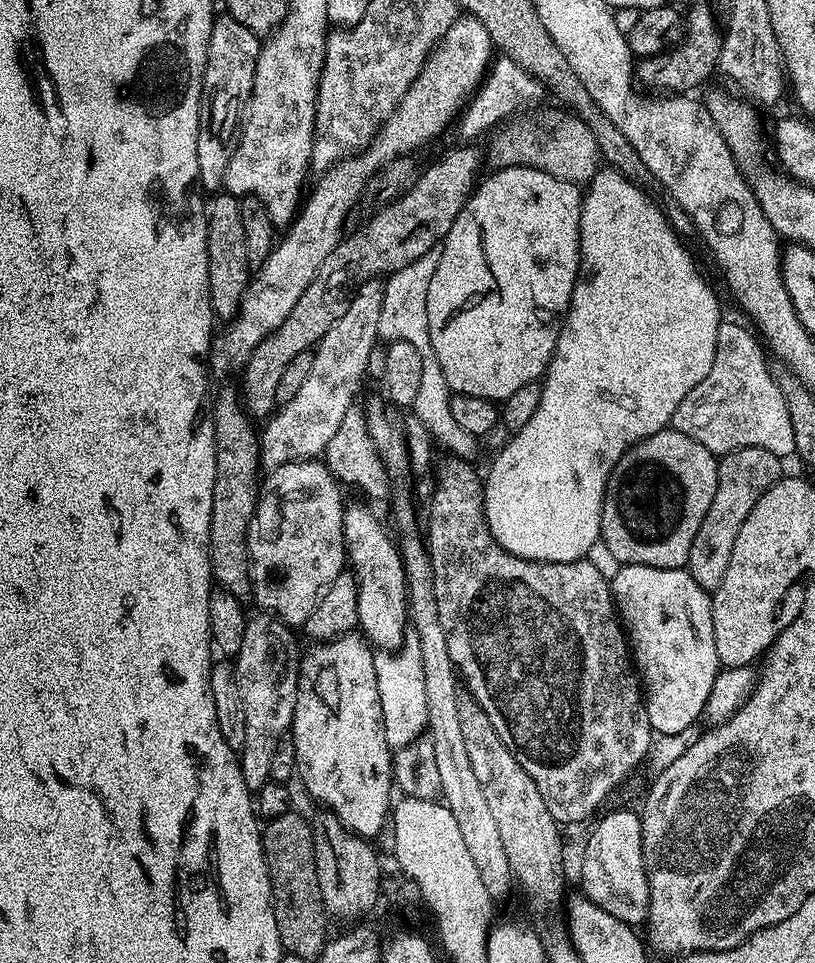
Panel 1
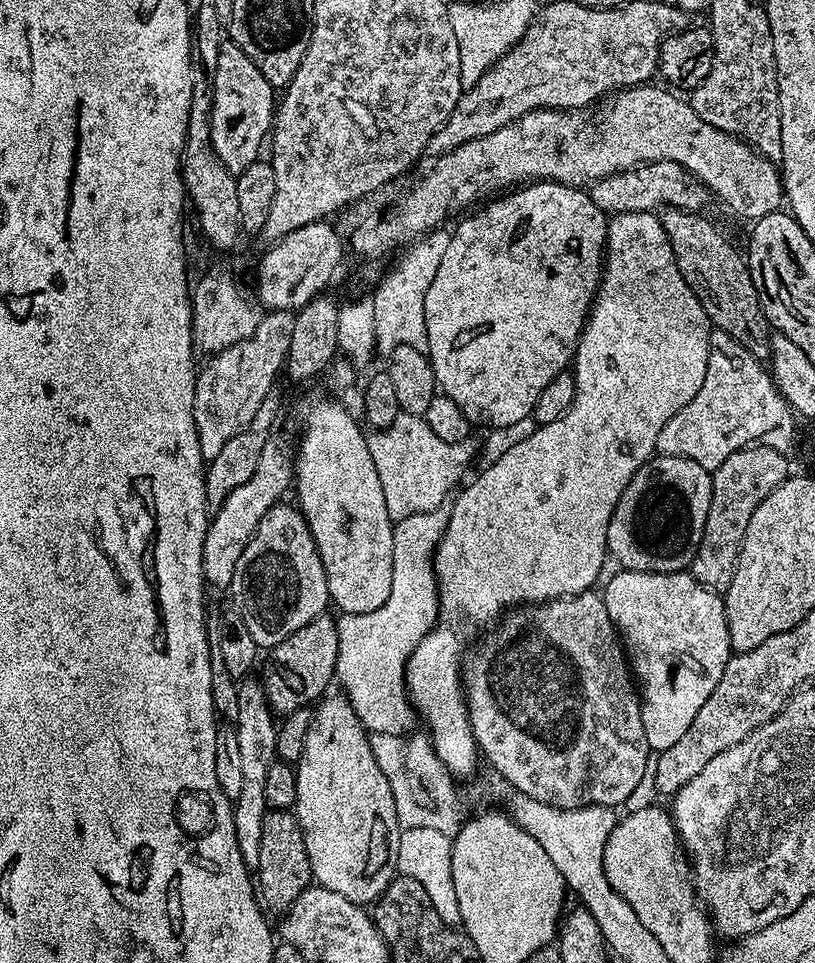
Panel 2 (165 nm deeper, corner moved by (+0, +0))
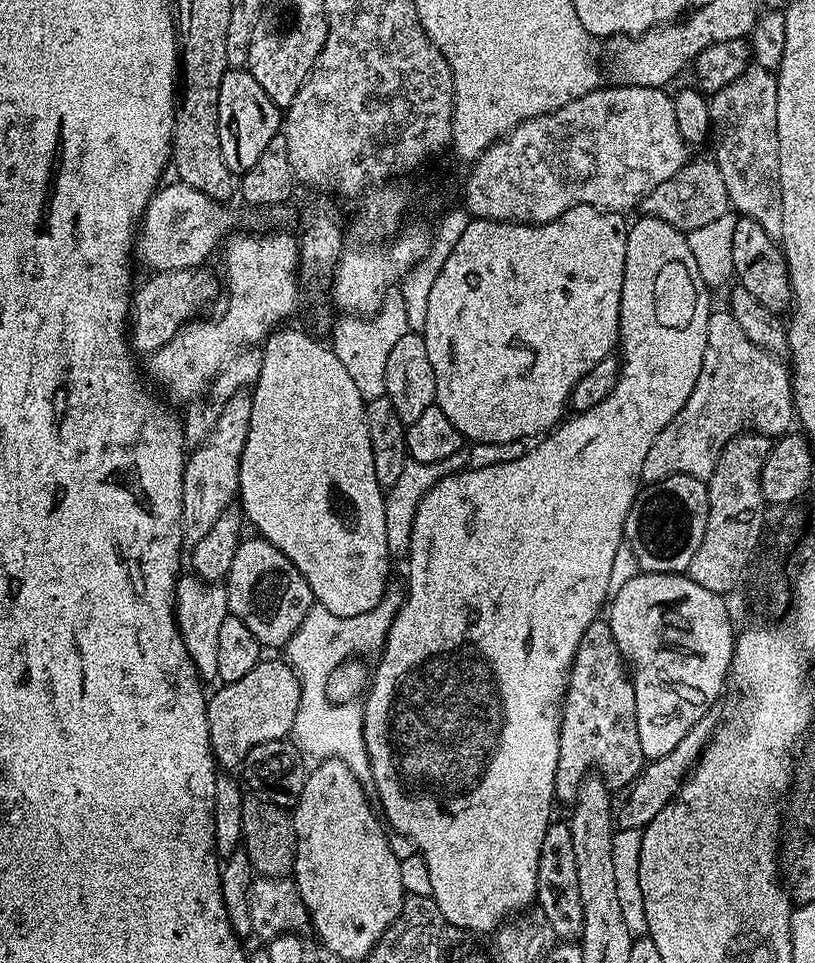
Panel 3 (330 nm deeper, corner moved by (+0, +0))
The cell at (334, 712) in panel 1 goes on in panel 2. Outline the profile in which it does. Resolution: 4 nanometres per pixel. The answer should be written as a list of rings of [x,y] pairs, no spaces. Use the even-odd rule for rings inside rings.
[[[325,695],[315,705],[302,754],[294,765],[298,778],[294,815],[306,842],[306,854],[310,854],[313,881],[319,887],[334,890],[334,894],[342,894],[342,898],[350,902],[368,906],[379,900],[386,886],[390,886],[398,874],[396,859],[402,829],[394,810],[394,794],[390,794],[390,782],[386,782],[386,774],[382,774],[372,753],[370,732],[360,721],[346,695],[332,695]]]

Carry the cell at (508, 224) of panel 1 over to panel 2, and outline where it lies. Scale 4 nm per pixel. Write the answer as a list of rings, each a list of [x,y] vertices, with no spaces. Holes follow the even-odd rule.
[[[538,180],[531,186],[520,186],[504,195],[508,194],[501,200],[489,199],[481,212],[473,211],[470,214],[473,216],[462,221],[458,228],[451,229],[444,260],[439,263],[437,277],[430,284],[425,298],[425,332],[428,340],[426,355],[436,373],[439,391],[449,396],[458,405],[458,410],[467,412],[472,425],[480,426],[484,420],[488,428],[508,428],[511,424],[522,423],[524,419],[527,421],[534,410],[534,402],[538,402],[538,394],[542,394],[547,384],[554,382],[554,378],[558,378],[558,374],[571,365],[572,357],[576,354],[576,343],[580,341],[584,323],[592,308],[593,293],[600,287],[608,243],[609,217],[601,208],[594,206],[591,195],[584,188],[558,184],[554,180]]]

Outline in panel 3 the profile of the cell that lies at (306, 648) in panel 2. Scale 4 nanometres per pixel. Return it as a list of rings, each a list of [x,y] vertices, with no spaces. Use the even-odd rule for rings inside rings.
[[[262,658],[256,663],[254,670],[250,670],[250,674],[246,674],[246,678],[238,678],[238,682],[233,684],[221,683],[219,687],[220,689],[216,693],[208,696],[208,729],[210,730],[212,756],[221,769],[239,769],[243,765],[246,754],[250,750],[254,750],[254,746],[262,746],[262,742],[285,739],[291,733],[294,718],[298,714],[300,678],[287,659]]]

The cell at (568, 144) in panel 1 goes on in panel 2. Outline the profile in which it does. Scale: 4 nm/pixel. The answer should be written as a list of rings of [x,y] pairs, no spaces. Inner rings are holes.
[[[654,160],[632,168],[625,168],[623,171],[615,172],[613,176],[595,181],[591,185],[590,195],[594,206],[601,208],[605,214],[652,212],[665,206],[699,213],[703,209],[706,192],[700,181],[678,162]]]

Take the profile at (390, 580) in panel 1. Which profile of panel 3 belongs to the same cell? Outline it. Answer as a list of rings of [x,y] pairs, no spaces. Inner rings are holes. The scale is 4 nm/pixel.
[[[285,327],[283,330],[277,330],[264,341],[262,351],[264,361],[262,370],[258,374],[254,387],[251,389],[252,406],[250,408],[250,434],[246,434],[246,446],[242,450],[240,459],[240,486],[238,489],[238,504],[242,509],[242,516],[249,525],[257,528],[259,535],[268,540],[310,582],[312,599],[319,607],[330,610],[330,614],[338,614],[341,618],[353,618],[358,614],[366,614],[373,610],[382,602],[384,592],[390,587],[388,581],[388,563],[390,557],[387,550],[386,540],[386,510],[385,489],[380,487],[378,474],[374,474],[374,454],[370,450],[370,434],[366,430],[366,418],[364,417],[364,405],[366,401],[359,394],[354,386],[353,379],[350,378],[348,371],[342,366],[338,358],[332,352],[327,343],[324,344],[315,335],[307,336],[304,332],[299,332],[296,328]]]

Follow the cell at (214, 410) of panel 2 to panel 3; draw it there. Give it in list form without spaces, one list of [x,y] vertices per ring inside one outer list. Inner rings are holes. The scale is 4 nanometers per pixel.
[[[247,391],[234,394],[226,406],[214,430],[201,444],[191,449],[184,465],[182,482],[182,538],[184,548],[191,550],[202,542],[202,537],[214,526],[221,513],[237,497],[240,486],[240,459],[246,446],[246,434],[250,434],[251,395]]]

